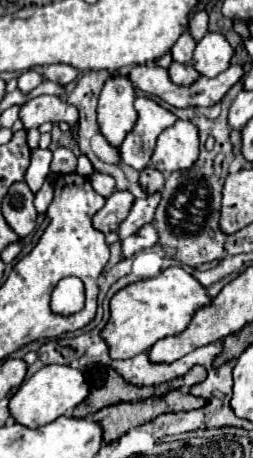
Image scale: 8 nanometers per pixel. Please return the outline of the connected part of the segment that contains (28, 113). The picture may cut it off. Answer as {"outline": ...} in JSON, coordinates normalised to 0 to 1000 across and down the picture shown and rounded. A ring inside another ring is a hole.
{"outline":[[[146,210],[146,214],[107,218],[75,236],[83,236],[75,258],[107,284],[146,279],[170,266],[257,266],[265,249],[281,249],[281,253],[312,249],[296,231],[249,223],[225,210]],[[233,253],[249,253],[249,258],[233,262]]]}

